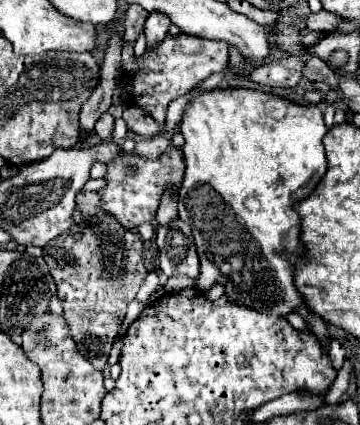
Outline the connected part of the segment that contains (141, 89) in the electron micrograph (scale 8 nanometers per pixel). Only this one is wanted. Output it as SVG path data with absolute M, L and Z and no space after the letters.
M185 33L179 35L167 35L159 45L147 47L147 51L141 57L135 57L137 71L129 73L129 87L131 95L129 99L137 103L143 111L147 111L157 123L165 123L167 105L189 93L197 87L203 79L207 79L211 73L223 71L229 65L229 53L227 43L217 39L205 39L205 37L189 37Z

